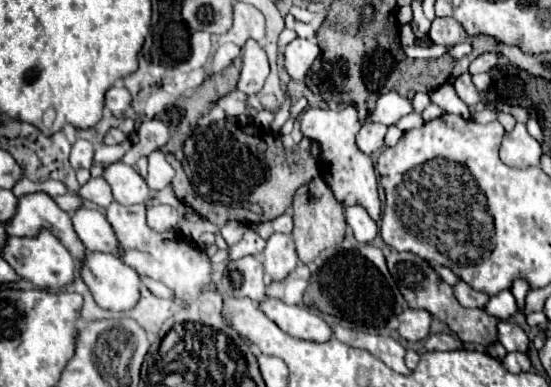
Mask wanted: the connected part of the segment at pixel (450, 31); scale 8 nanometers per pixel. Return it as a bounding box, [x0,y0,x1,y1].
[429,18,467,48]

